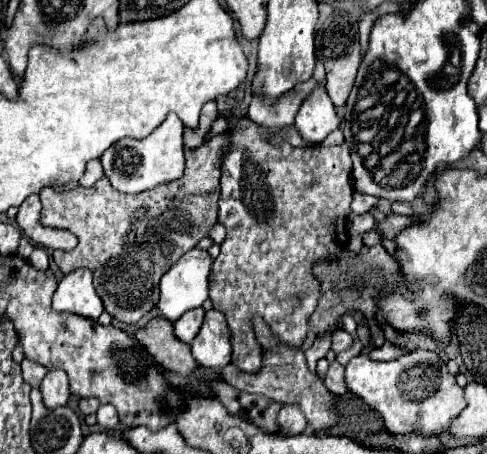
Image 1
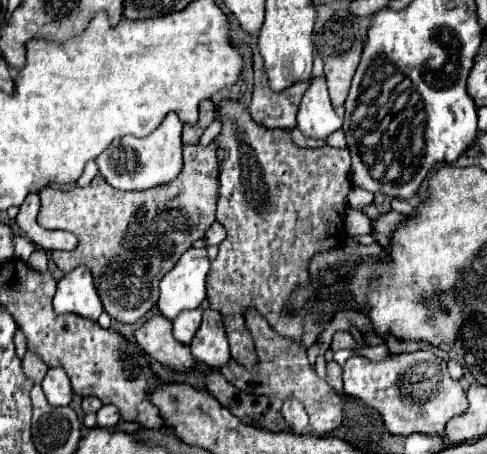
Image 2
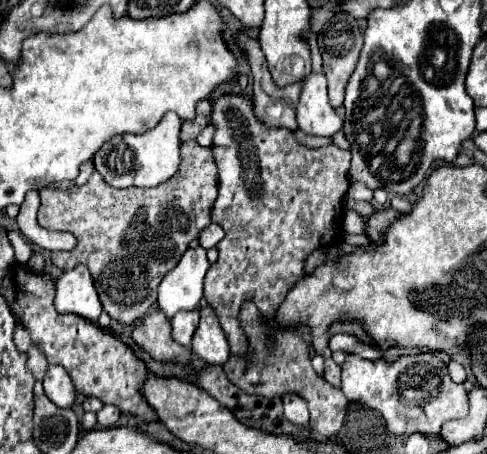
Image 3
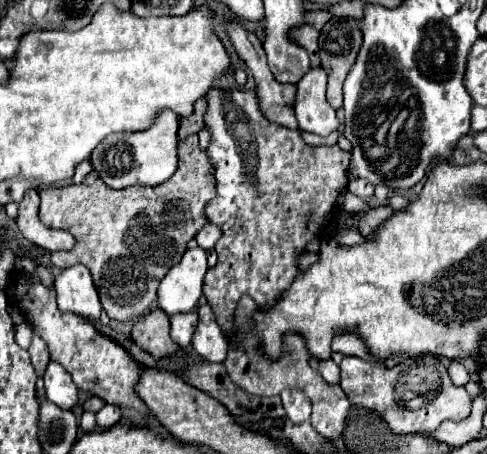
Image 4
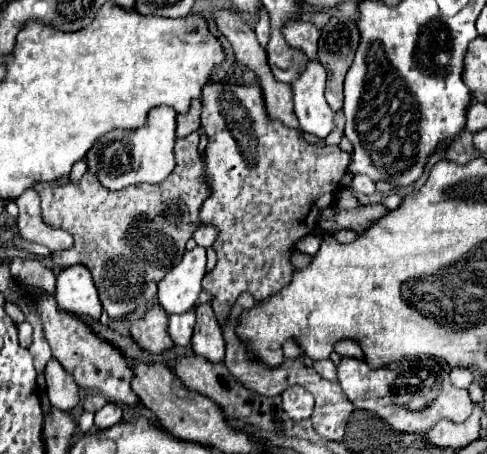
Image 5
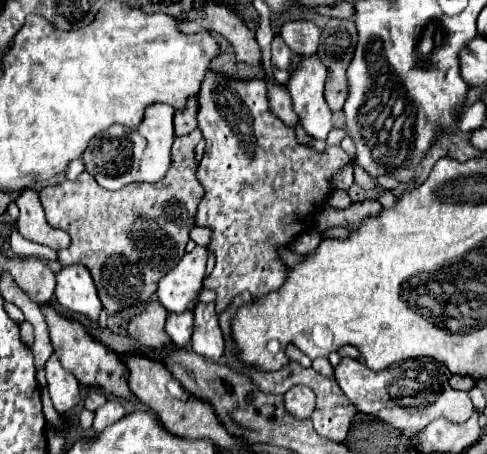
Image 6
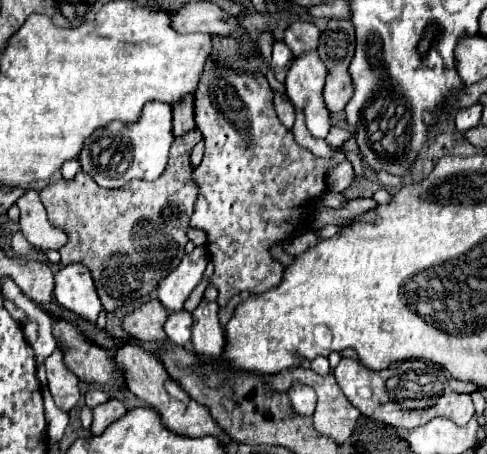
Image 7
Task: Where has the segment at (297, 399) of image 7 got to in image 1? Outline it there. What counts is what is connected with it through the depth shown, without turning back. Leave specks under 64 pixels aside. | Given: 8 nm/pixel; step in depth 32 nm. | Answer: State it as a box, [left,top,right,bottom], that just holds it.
[278,406,308,436]

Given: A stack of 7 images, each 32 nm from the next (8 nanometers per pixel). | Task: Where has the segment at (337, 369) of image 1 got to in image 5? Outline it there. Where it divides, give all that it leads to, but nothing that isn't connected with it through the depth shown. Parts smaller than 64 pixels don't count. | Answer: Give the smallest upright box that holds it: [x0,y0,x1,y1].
[314,360,338,382]

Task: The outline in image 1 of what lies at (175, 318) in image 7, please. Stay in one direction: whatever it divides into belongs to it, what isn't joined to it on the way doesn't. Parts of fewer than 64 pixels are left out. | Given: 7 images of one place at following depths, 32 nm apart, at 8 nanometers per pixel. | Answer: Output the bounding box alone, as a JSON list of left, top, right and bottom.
[174,308,204,344]

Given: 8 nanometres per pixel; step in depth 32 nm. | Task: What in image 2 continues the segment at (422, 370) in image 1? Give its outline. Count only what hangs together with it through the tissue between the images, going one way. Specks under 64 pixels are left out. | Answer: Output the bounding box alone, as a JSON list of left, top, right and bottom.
[344,350,468,434]

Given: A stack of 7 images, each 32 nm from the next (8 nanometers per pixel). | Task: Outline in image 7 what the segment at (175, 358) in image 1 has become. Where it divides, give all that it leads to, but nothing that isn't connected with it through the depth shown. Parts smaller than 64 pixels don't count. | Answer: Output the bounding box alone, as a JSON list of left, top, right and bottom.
[124,300,168,344]

